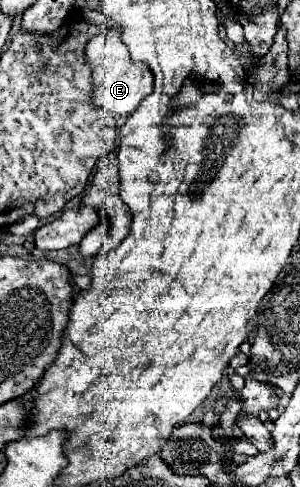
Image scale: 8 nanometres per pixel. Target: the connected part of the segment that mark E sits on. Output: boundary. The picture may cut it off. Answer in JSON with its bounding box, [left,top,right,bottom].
[86,26,152,116]

